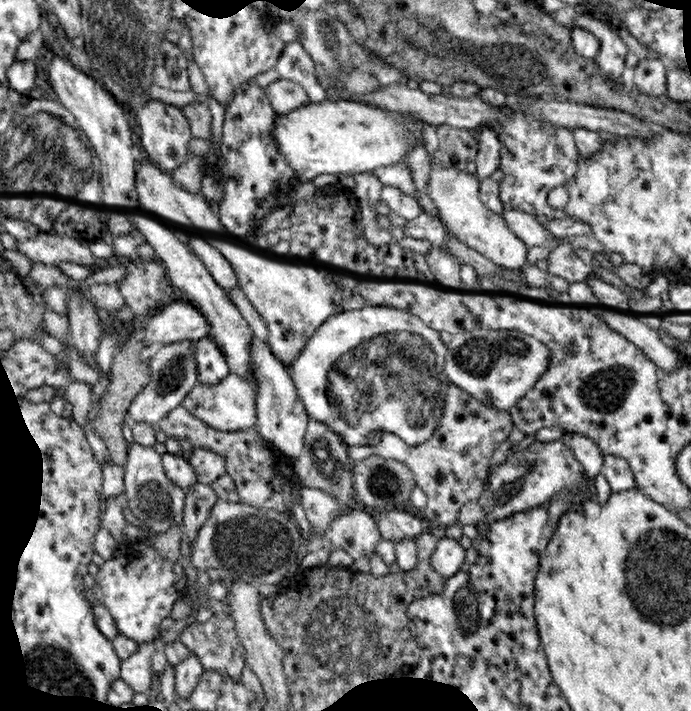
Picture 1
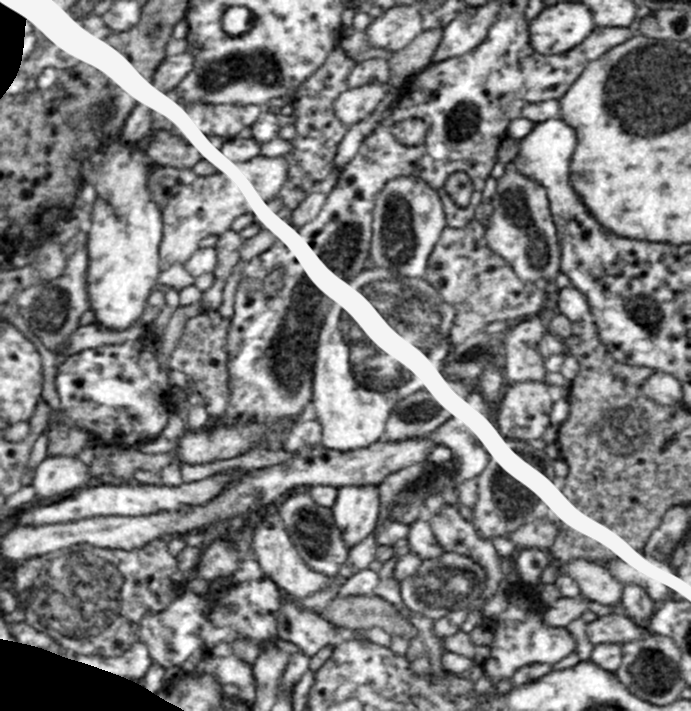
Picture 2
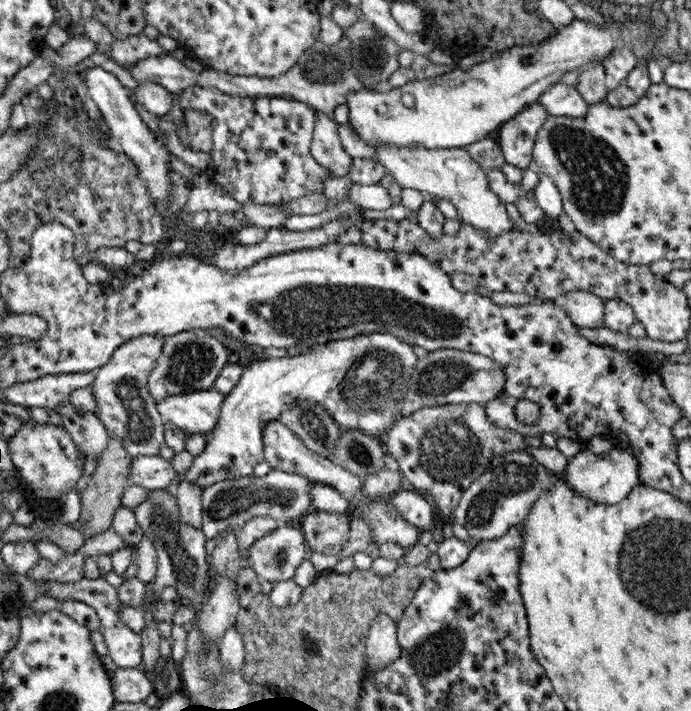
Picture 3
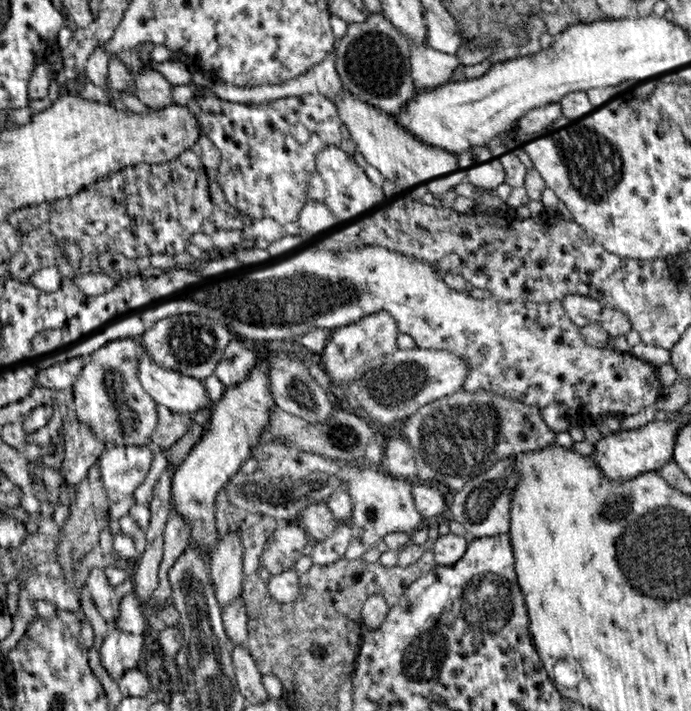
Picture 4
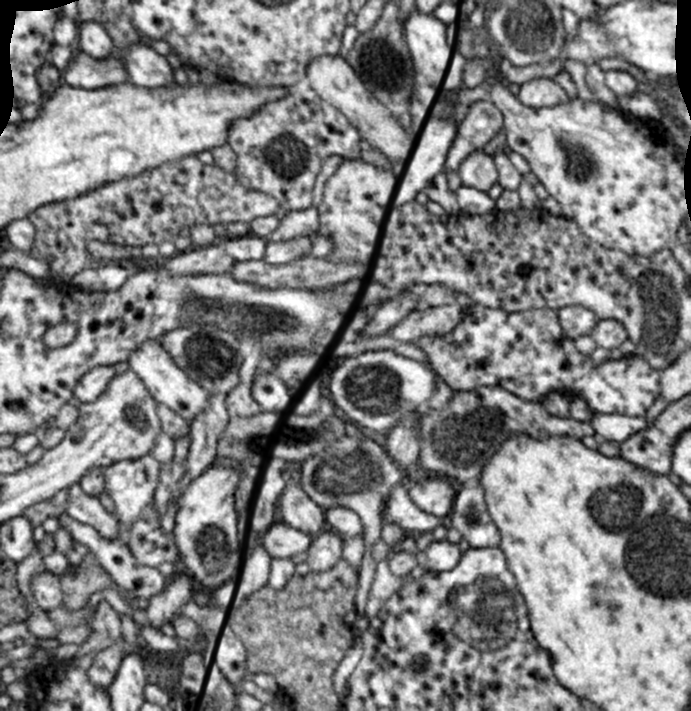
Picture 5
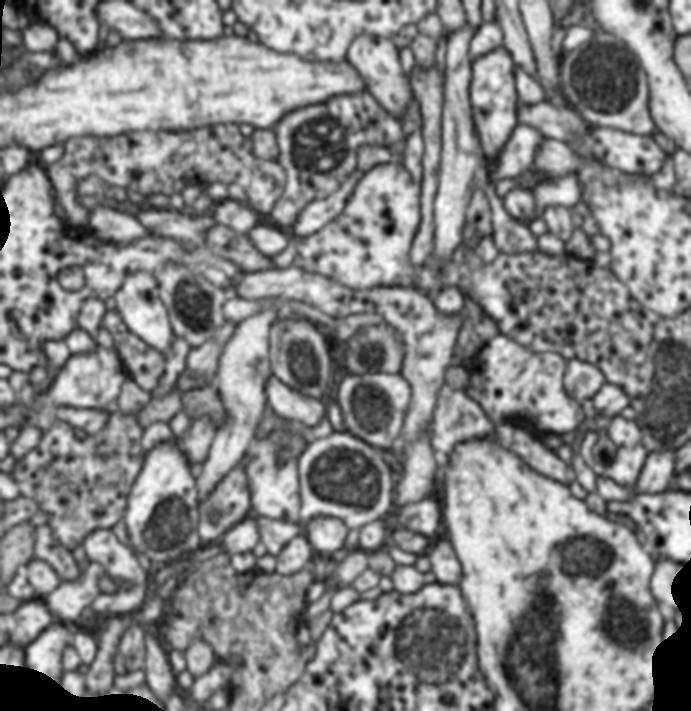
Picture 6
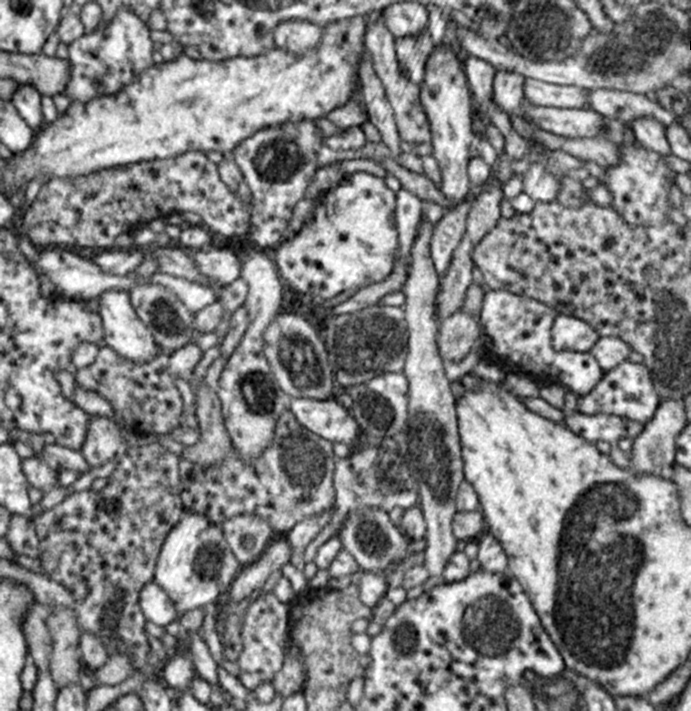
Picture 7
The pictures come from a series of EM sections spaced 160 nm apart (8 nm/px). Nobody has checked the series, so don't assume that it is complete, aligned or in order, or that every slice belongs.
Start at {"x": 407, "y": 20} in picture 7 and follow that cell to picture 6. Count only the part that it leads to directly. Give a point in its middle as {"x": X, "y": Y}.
{"x": 451, "y": 10}

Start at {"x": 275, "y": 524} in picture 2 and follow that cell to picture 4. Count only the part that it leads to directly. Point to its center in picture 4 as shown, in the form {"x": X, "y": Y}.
{"x": 108, "y": 398}

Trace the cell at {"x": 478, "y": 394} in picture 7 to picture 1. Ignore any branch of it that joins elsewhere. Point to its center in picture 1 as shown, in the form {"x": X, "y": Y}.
{"x": 624, "y": 603}

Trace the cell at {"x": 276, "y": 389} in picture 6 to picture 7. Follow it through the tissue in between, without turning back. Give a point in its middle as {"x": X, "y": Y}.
{"x": 326, "y": 417}

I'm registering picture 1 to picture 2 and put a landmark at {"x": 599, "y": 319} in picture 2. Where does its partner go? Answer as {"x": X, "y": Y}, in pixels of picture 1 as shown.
{"x": 442, "y": 582}

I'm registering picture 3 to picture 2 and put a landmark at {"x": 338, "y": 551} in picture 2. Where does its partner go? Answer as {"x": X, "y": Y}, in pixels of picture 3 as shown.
{"x": 166, "y": 405}

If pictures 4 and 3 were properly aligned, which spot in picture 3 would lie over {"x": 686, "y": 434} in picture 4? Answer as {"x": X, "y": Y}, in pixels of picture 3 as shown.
{"x": 688, "y": 440}

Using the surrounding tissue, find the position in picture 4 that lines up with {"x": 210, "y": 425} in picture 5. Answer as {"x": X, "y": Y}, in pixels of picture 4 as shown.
{"x": 191, "y": 408}

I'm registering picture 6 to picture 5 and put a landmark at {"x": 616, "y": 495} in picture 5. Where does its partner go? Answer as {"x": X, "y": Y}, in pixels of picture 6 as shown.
{"x": 586, "y": 551}

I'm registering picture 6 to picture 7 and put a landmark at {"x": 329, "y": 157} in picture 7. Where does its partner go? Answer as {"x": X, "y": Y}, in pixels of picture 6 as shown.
{"x": 370, "y": 158}

